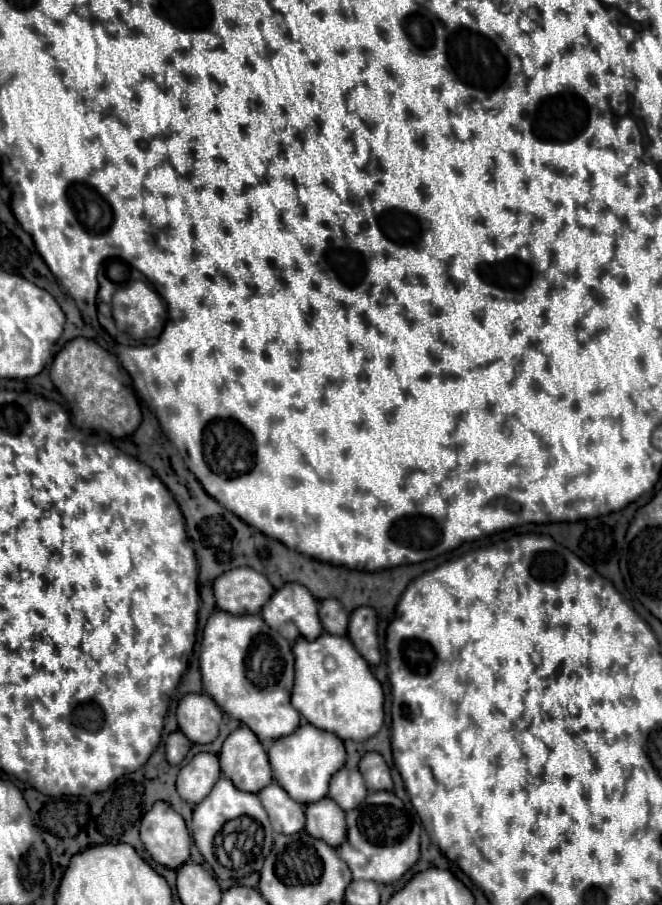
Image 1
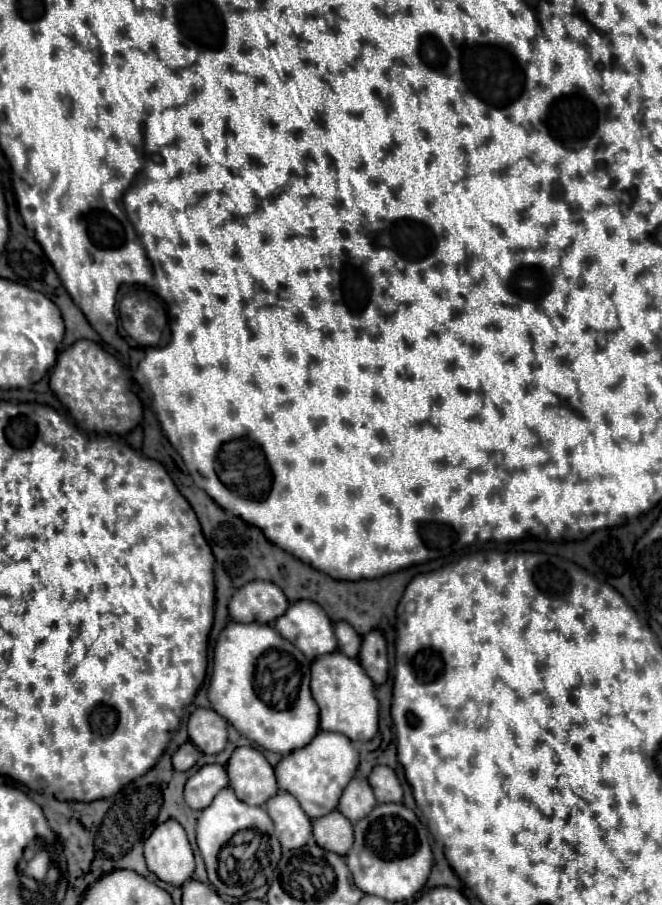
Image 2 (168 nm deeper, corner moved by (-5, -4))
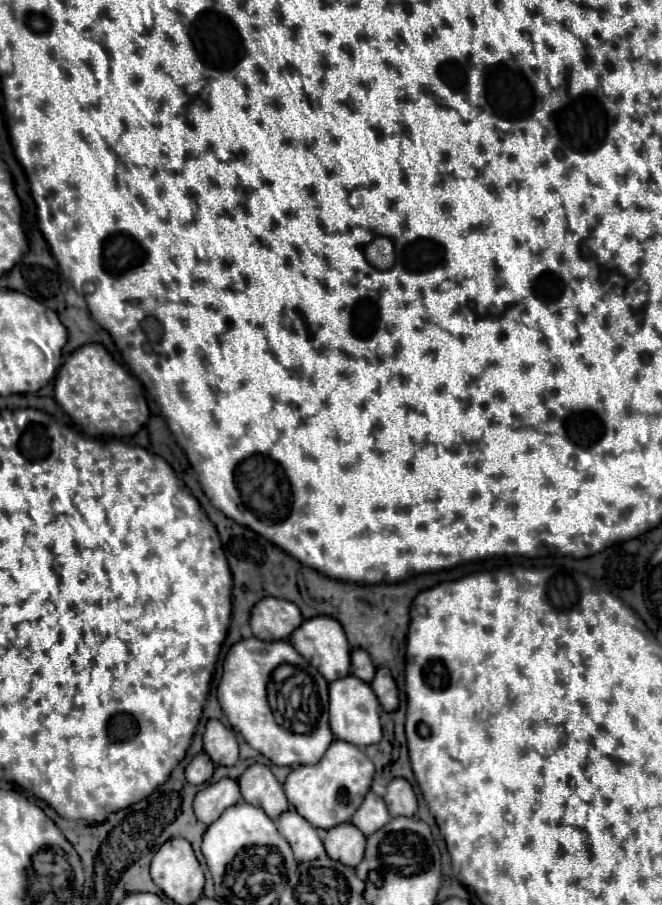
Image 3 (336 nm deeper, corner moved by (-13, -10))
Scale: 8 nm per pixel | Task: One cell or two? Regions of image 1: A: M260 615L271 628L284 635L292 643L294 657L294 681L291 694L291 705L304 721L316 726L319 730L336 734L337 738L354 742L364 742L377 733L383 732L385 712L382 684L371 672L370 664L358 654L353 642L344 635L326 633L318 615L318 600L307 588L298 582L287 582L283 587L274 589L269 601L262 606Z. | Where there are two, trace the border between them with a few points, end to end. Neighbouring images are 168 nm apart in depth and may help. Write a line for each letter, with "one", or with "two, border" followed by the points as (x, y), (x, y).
A: two, border (323, 630), (314, 639), (299, 636), (293, 643)

